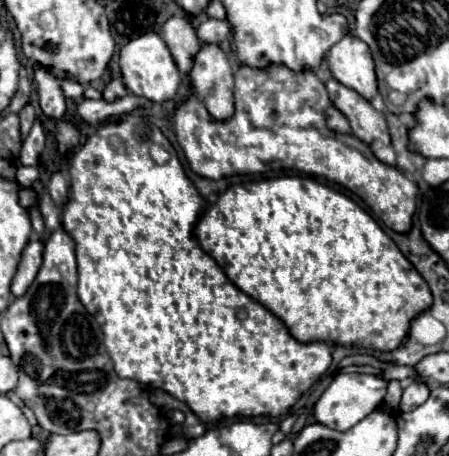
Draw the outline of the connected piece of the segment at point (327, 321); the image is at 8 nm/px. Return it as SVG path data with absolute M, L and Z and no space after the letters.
M278 177L278 179L264 179L264 181L254 181L254 183L244 183L244 185L232 185L228 187L220 199L210 205L204 215L200 217L196 225L196 237L200 241L200 247L216 259L216 263L226 271L230 281L242 289L246 295L262 303L270 313L274 313L290 331L290 335L300 341L300 343L312 343L312 341L330 341L334 345L342 347L366 347L366 349L376 349L376 351L394 351L398 349L410 329L410 321L420 315L422 311L430 309L432 305L432 293L428 283L422 279L422 275L414 269L414 265L400 253L396 243L378 227L378 223L362 209L358 207L352 199L346 195L310 179L310 177Z

